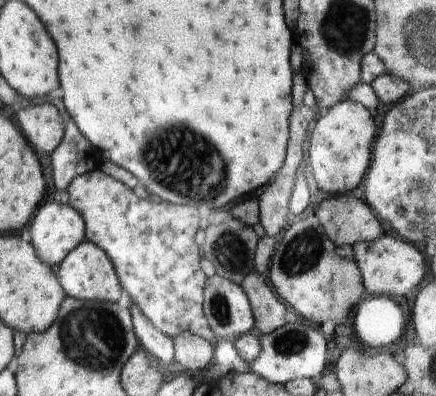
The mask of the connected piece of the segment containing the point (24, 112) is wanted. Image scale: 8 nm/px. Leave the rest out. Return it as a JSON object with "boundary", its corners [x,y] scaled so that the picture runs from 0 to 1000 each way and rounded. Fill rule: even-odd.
{"boundary":[[[69,265],[37,285],[55,346],[78,379],[117,391],[140,364],[147,341],[144,306],[126,265]]]}

